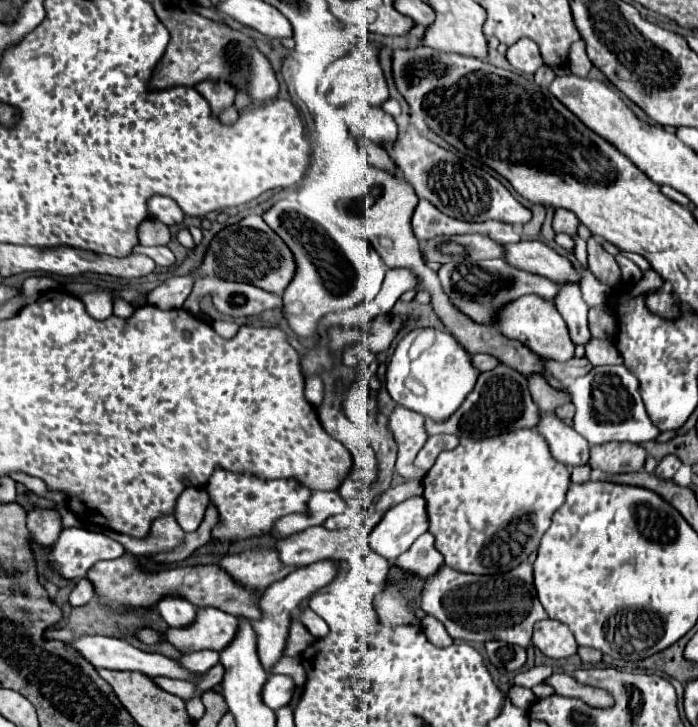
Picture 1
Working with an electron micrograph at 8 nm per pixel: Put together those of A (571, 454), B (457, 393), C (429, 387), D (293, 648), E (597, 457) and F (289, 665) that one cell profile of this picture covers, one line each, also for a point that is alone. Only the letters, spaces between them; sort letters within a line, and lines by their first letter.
A
B C
D
E
F

